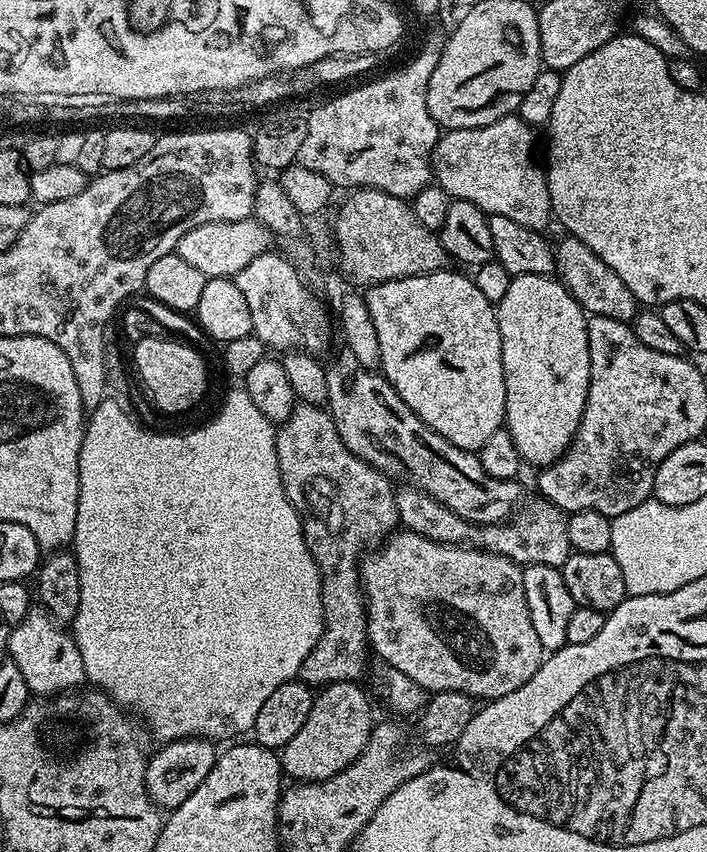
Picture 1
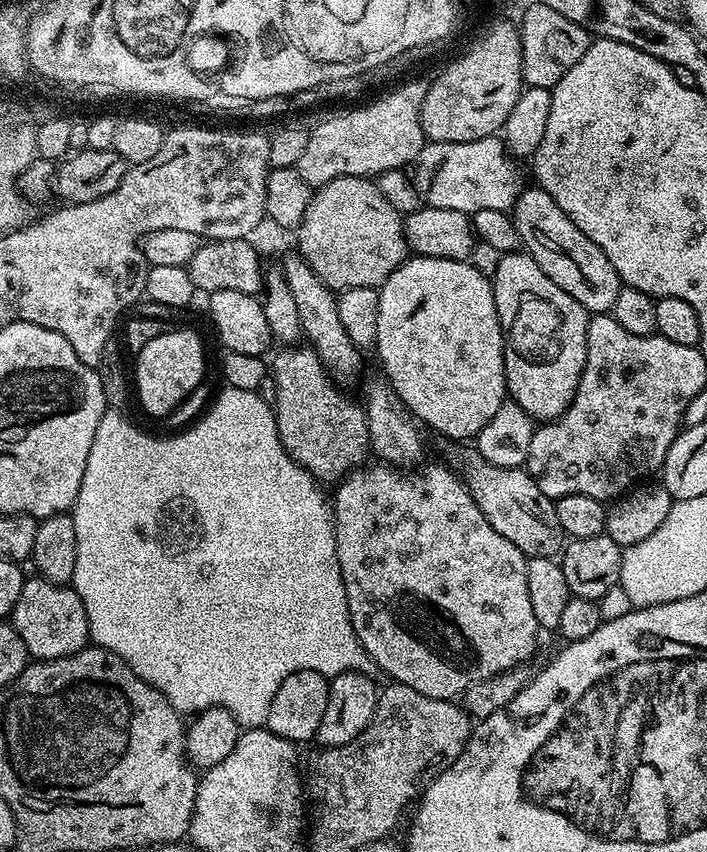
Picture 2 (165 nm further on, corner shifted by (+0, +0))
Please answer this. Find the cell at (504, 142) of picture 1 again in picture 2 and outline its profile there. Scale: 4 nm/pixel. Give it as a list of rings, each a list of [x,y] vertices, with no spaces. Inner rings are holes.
[[[499,135],[478,138],[474,142],[425,143],[414,161],[414,179],[423,203],[430,208],[474,213],[478,210],[512,210],[519,199],[522,184],[512,176],[513,157]]]

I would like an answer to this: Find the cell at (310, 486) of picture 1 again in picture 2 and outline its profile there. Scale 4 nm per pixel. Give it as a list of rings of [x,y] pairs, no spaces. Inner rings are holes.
[[[288,346],[283,349],[284,353],[276,360],[276,399],[274,411],[276,414],[276,425],[280,441],[285,450],[290,454],[294,462],[298,462],[315,476],[317,481],[332,480],[339,481],[350,472],[355,472],[369,459],[370,445],[368,443],[368,419],[363,407],[356,404],[343,392],[341,385],[328,375],[324,363],[318,358],[318,354],[312,347]]]

